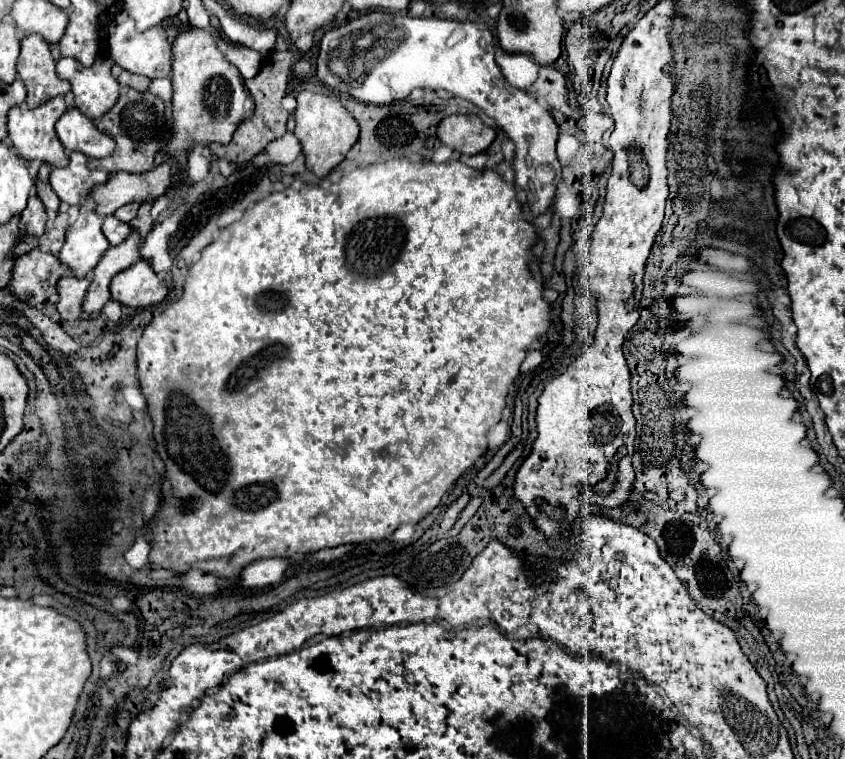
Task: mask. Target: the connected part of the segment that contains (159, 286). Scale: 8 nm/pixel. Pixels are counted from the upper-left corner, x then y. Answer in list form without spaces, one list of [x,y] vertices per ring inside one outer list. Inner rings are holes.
[[[144,259],[118,273],[110,283],[110,299],[134,309],[156,305],[166,297],[166,293],[166,283],[158,279],[150,263]]]

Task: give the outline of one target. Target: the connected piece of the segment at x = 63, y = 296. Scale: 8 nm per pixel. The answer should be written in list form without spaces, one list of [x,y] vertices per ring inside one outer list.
[[[72,275],[60,277],[56,289],[58,289],[58,313],[62,319],[66,321],[78,321],[82,317],[82,301],[84,301],[84,293],[90,285],[90,279],[76,279]]]

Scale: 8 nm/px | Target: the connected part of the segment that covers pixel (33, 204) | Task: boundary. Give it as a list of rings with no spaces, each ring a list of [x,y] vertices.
[[[30,197],[28,199],[28,207],[24,209],[24,215],[20,217],[20,225],[24,227],[24,235],[28,237],[34,237],[36,241],[40,239],[40,235],[46,231],[46,209],[44,205],[38,201],[38,197]]]

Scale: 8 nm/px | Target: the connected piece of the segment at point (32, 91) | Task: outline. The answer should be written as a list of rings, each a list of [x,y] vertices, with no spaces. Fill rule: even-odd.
[[[28,35],[22,39],[22,51],[16,63],[16,71],[28,91],[28,109],[34,109],[70,91],[68,81],[58,79],[54,65],[56,63],[50,55],[50,45],[42,37]]]

